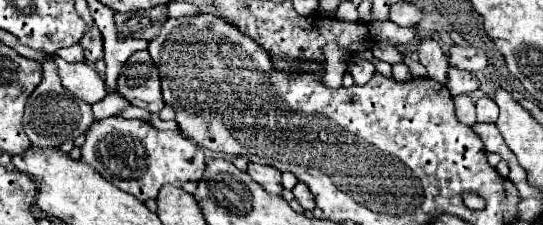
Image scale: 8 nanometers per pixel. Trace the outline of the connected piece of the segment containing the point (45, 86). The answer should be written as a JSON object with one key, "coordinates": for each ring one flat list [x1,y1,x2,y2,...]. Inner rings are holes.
{"coordinates":[[53,61,43,63,43,81,35,87,35,91,27,99,23,113,23,127,31,143,41,149,59,147,61,143,75,141,79,135,83,135,93,121,95,117,91,105,83,103,81,99,75,99,69,91,61,89,59,79,55,79,55,63]]}

